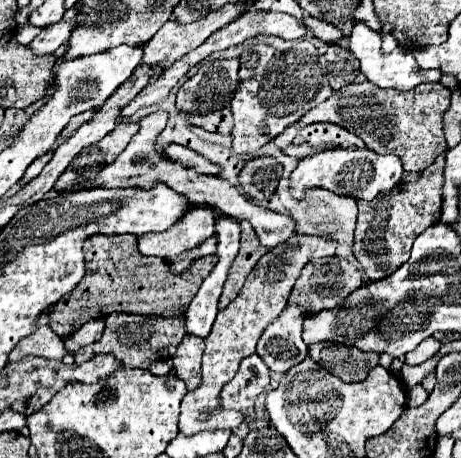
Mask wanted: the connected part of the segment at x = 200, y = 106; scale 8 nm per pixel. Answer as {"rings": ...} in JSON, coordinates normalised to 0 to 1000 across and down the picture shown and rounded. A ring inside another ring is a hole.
{"rings":[[[518,131],[440,135],[419,170],[384,201],[384,240],[393,249],[453,249],[497,236],[505,201],[518,188]]]}

